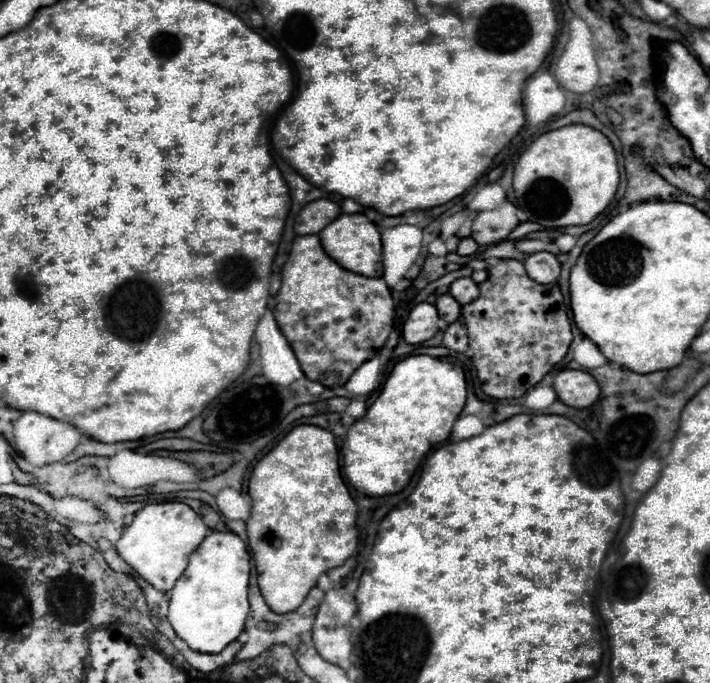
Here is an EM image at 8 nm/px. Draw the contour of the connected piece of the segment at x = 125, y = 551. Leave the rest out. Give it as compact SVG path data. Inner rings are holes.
M166 501L166 503L150 503L140 509L130 527L124 529L124 535L116 543L120 557L152 587L162 593L168 593L178 577L188 567L188 557L208 535L208 527L186 503Z

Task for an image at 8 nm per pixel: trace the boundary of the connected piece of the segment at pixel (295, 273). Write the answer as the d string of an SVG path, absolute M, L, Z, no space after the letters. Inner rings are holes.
M304 235L304 237L296 237L294 243L292 243L292 249L290 249L290 255L288 255L288 261L282 269L282 287L276 295L276 321L278 321L278 327L280 331L284 333L284 337L288 339L288 343L292 345L292 349L296 351L296 357L300 361L300 367L304 371L304 375L312 381L318 381L326 387L334 387L334 385L344 385L348 381L348 377L368 359L372 359L376 355L376 349L382 349L390 331L392 331L392 311L394 311L394 303L392 303L392 295L390 295L390 289L386 287L384 279L370 279L370 277L364 277L364 275L358 275L358 273L352 273L352 271L346 271L344 267L340 267L336 261L332 261L324 251L322 251L322 245L320 245L320 239L318 235Z

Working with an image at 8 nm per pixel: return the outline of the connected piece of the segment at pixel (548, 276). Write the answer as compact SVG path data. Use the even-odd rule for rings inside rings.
M532 253L524 259L528 277L536 283L556 283L560 277L560 263L552 253Z

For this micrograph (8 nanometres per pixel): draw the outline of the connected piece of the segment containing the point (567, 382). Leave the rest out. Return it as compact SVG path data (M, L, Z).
M562 369L554 379L554 391L562 403L574 409L590 407L598 395L600 387L588 371Z

